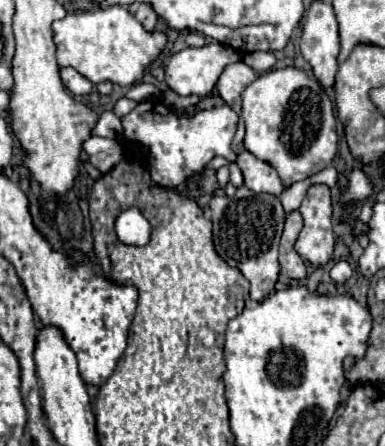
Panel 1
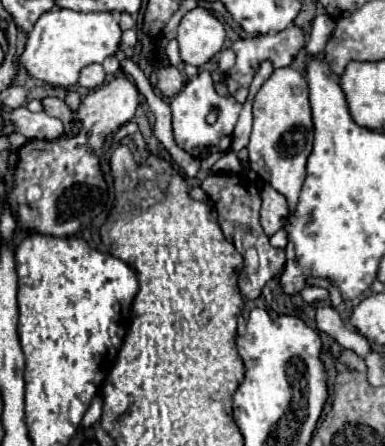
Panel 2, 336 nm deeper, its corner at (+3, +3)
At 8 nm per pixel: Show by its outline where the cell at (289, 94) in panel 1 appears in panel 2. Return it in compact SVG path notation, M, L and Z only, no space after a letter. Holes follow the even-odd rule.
M291 66L279 68L271 74L271 78L261 86L261 90L255 96L253 130L247 150L251 170L287 198L291 212L293 204L297 204L297 196L305 180L305 164L311 148L313 148L313 120L307 80Z

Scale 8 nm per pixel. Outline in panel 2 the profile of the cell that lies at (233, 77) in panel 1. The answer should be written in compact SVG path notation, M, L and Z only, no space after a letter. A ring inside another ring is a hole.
M295 24L287 26L285 30L281 32L271 32L271 34L261 34L261 36L255 36L255 38L239 38L231 44L231 48L235 50L237 54L237 62L235 66L225 74L225 80L227 80L227 86L229 86L229 92L235 100L239 102L245 102L247 98L247 92L249 92L249 84L259 68L259 64L263 60L269 60L273 64L273 68L283 68L283 66L289 66L295 56L299 54L299 50L305 46L305 36L303 36L303 30Z

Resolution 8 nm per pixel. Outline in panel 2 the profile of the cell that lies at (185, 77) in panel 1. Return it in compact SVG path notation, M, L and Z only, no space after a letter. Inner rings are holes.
M195 6L183 16L177 28L177 42L185 64L203 66L221 50L225 42L225 28L207 8Z

